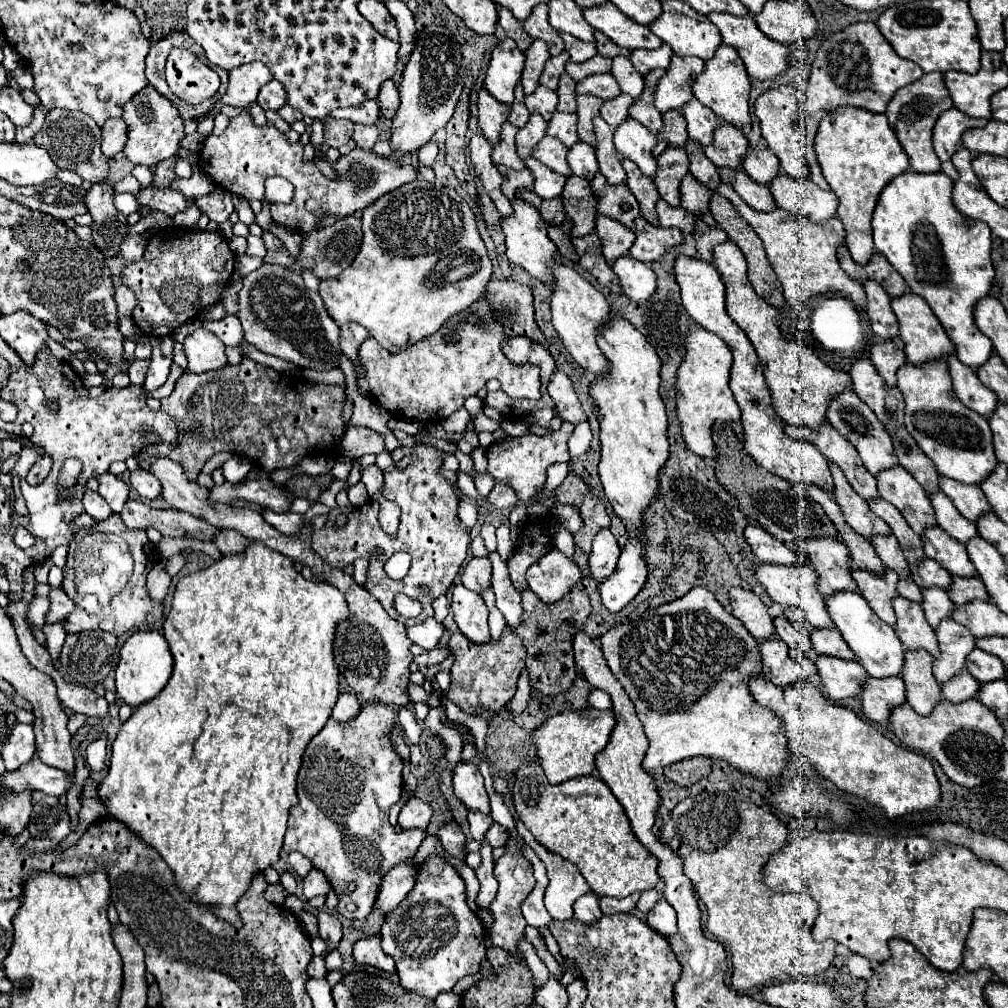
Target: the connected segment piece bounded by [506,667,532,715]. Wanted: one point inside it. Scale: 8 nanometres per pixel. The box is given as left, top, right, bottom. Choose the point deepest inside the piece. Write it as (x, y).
(519, 702)

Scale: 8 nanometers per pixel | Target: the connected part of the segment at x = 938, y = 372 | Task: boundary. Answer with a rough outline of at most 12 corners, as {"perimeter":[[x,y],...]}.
{"perimeter":[[946,360],[904,364],[904,424],[942,476],[980,484],[998,460],[988,420]]}

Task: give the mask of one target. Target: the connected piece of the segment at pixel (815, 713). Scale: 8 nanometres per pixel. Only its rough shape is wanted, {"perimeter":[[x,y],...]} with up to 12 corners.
{"perimeter":[[808,680],[750,692],[792,754],[888,818],[938,804],[928,758]]}

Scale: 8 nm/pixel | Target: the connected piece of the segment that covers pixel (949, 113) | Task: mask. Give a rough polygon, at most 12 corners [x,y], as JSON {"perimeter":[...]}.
{"perimeter":[[958,108],[940,114],[934,126],[934,150],[942,172],[958,178],[950,158],[962,148],[968,128],[988,120],[962,114]]}

